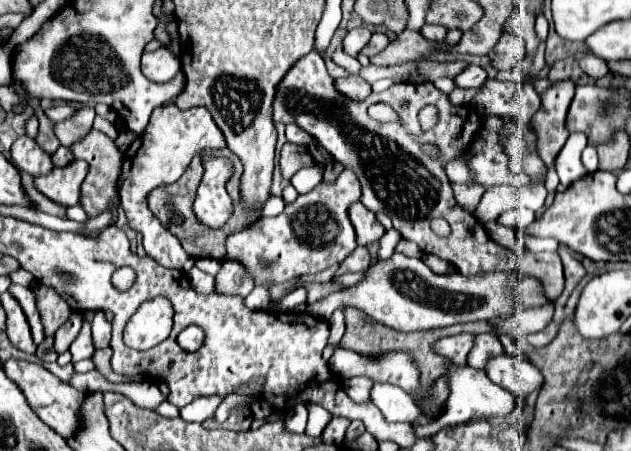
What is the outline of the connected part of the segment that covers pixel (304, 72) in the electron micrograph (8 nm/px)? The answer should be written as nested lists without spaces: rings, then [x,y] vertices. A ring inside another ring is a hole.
[[[311,50],[297,60],[291,70],[277,84],[273,98],[273,122],[297,124],[311,134],[335,162],[353,170],[361,184],[361,202],[371,212],[385,212],[393,220],[393,228],[405,240],[413,240],[425,254],[435,254],[451,264],[463,276],[479,276],[485,272],[519,272],[533,276],[541,282],[543,294],[549,302],[555,302],[563,292],[563,264],[559,254],[527,254],[517,256],[507,248],[493,242],[483,224],[463,210],[455,198],[451,184],[443,172],[445,156],[455,156],[459,150],[471,146],[475,132],[481,130],[481,116],[471,106],[453,106],[445,94],[437,94],[431,82],[423,84],[395,84],[385,92],[371,92],[365,100],[357,102],[343,96],[335,88],[335,80],[329,76],[323,58]],[[375,102],[389,104],[399,120],[379,122],[369,116],[367,108]],[[427,104],[437,106],[439,122],[431,130],[423,130],[419,124],[419,110]],[[423,144],[435,144],[441,158],[431,158],[423,152]],[[445,218],[451,226],[451,234],[441,238],[431,230],[431,220]]]

